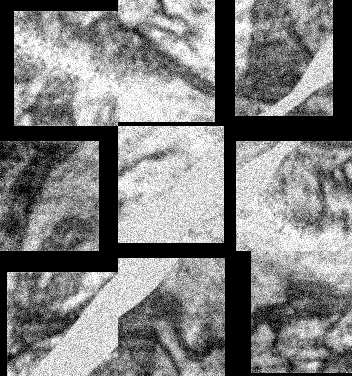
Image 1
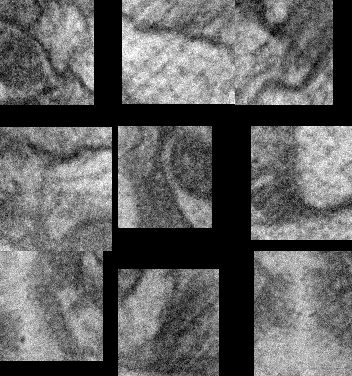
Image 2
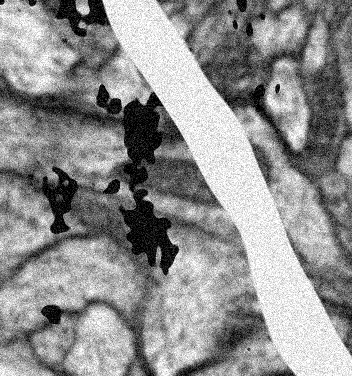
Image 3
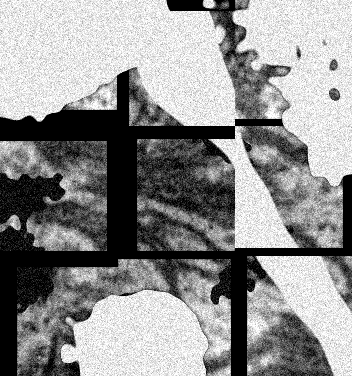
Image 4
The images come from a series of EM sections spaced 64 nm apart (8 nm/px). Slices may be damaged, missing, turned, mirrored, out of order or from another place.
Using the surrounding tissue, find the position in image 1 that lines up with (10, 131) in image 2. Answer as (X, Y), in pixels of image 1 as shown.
(334, 167)

